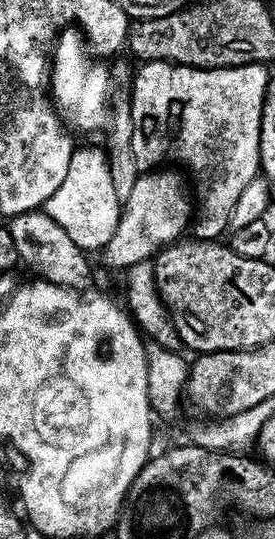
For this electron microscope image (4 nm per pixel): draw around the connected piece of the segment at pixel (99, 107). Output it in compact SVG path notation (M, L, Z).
M64 28L56 36L53 56L49 61L49 93L62 120L72 130L91 133L108 124L109 106L113 101L113 73L103 65L106 64L89 52L87 42L78 28Z

